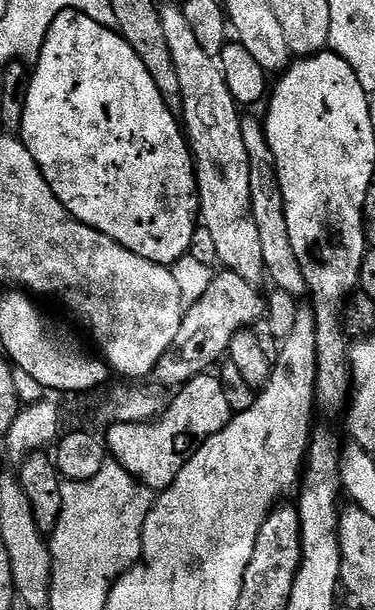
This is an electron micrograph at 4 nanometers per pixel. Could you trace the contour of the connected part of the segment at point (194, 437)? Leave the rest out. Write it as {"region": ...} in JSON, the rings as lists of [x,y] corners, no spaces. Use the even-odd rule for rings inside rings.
{"region":[[[205,372],[185,382],[171,401],[169,398],[164,412],[154,420],[123,425],[114,423],[104,433],[109,456],[151,491],[168,489],[190,456],[230,422],[232,414],[221,380],[210,376]]]}

